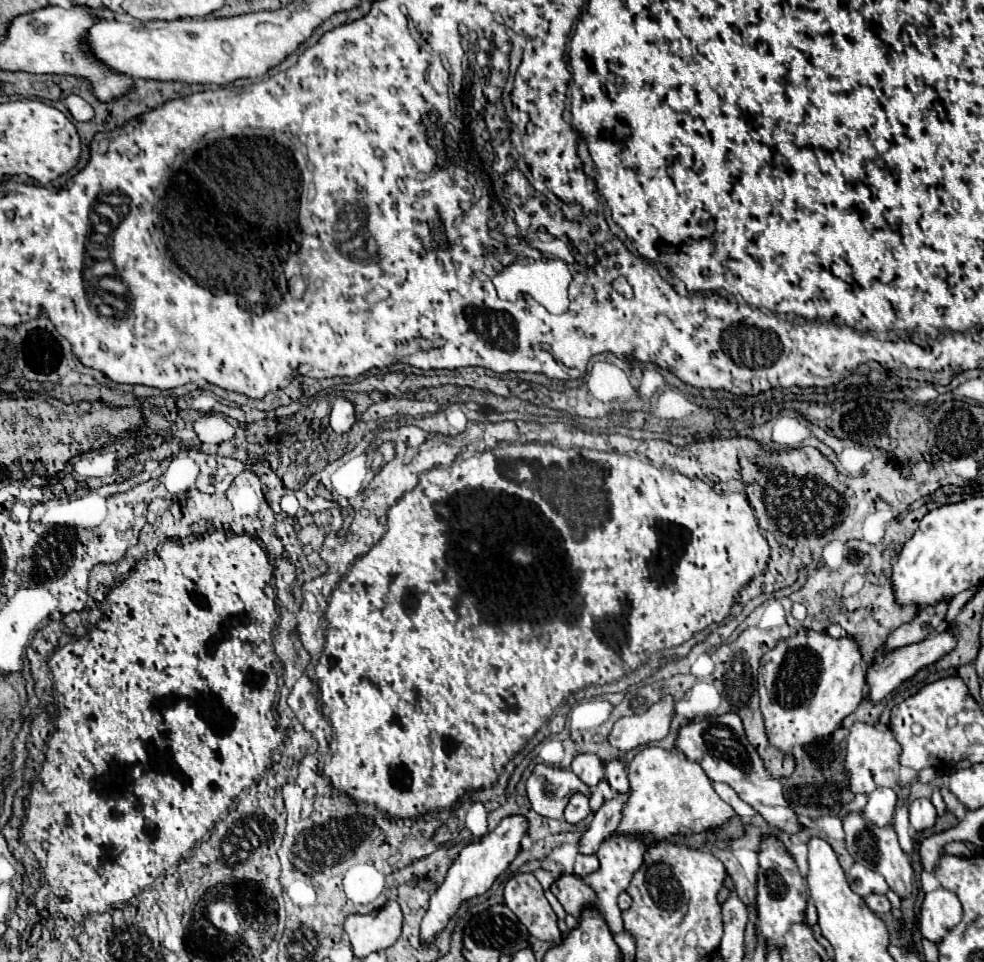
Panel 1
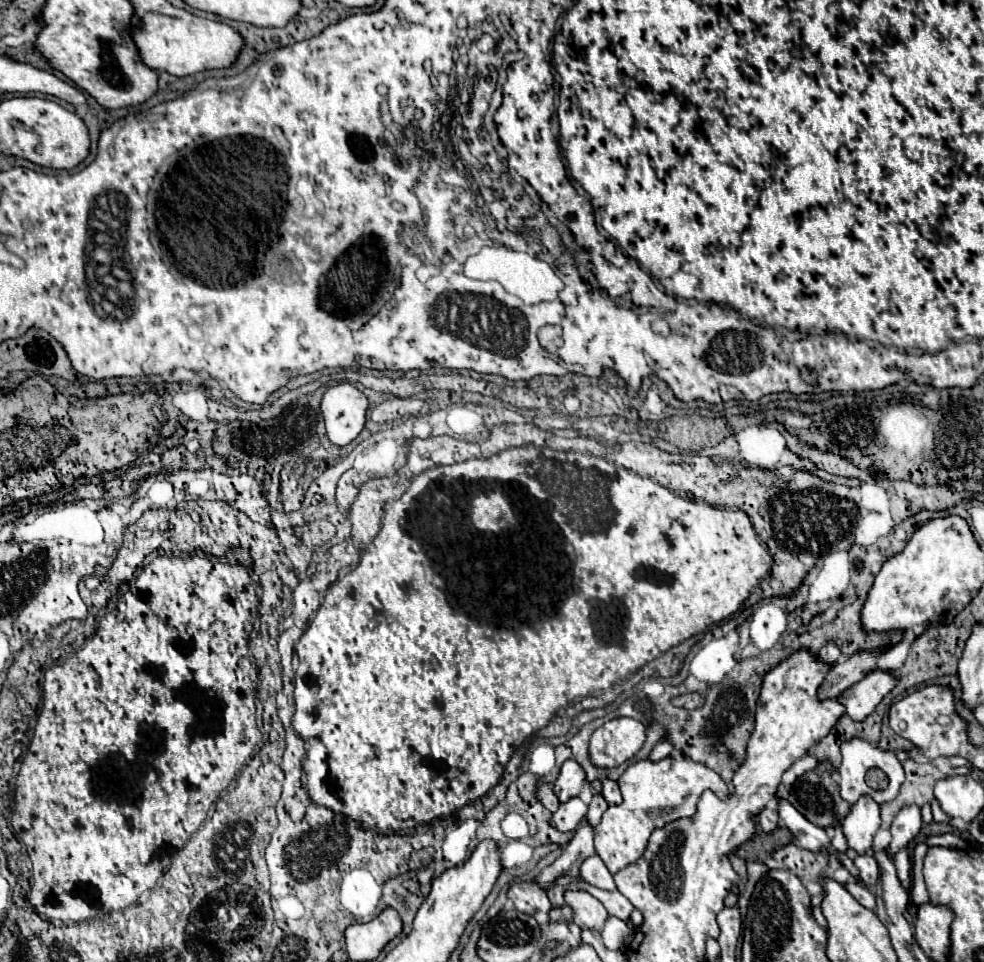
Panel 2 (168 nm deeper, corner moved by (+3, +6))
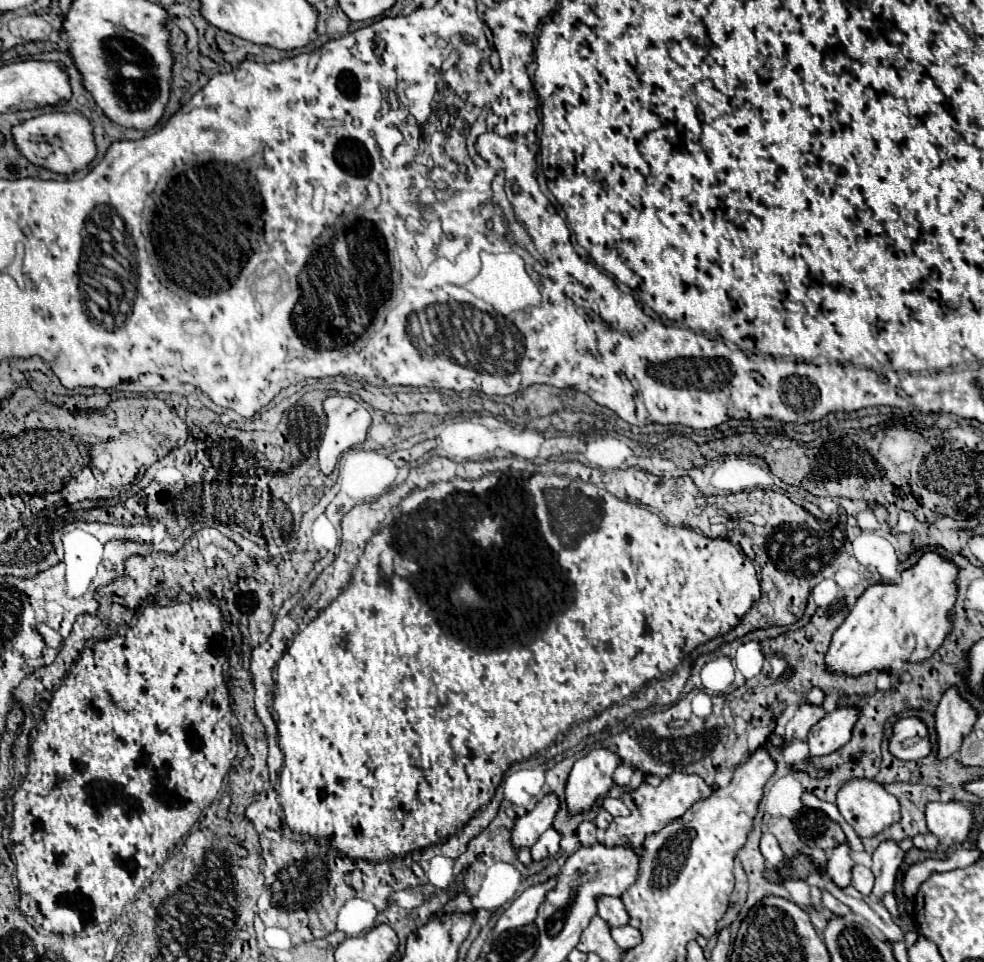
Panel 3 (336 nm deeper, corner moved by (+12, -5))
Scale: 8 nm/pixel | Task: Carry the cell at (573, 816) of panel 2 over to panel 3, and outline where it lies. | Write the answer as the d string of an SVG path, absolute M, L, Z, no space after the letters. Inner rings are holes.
M550 827L546 833L540 835L540 839L532 845L532 859L534 861L540 861L544 857L552 857L552 855L558 855L560 851L560 841L562 841L562 835L560 831L556 831L554 827Z

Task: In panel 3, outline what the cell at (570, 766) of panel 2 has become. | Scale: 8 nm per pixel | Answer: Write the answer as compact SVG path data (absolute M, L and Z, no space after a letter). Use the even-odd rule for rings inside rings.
M548 793L530 813L516 819L516 825L512 831L512 845L516 849L522 845L532 847L538 841L538 837L552 825L558 811L560 811L558 795Z

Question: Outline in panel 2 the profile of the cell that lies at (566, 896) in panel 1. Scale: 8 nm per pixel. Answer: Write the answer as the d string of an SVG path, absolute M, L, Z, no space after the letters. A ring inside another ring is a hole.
M565 892L565 902L573 908L573 912L577 912L575 924L581 930L589 928L589 930L601 932L609 914L597 898L593 898L587 892Z

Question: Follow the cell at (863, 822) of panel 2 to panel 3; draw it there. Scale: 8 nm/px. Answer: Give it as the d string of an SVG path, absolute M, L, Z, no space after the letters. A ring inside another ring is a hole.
M844 841L840 845L836 845L830 851L830 859L828 859L828 875L830 879L838 885L838 887L846 887L850 885L852 879L852 867L856 865L856 861L852 859L852 847Z

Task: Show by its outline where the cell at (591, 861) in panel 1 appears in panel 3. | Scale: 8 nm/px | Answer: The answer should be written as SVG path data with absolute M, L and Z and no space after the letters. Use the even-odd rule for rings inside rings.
M604 895L604 899L596 899L596 905L598 905L598 915L604 921L608 921L610 925L626 925L628 923L628 913L620 899Z

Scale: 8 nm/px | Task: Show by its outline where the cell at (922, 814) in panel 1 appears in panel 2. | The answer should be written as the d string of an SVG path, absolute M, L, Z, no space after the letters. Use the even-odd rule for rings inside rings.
M903 808L893 824L891 824L891 842L887 846L887 856L893 858L899 850L907 848L907 844L919 834L921 830L921 808Z

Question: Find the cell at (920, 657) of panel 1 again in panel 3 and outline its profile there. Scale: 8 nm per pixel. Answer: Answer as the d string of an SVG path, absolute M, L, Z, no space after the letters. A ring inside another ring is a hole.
M838 707L836 711L822 717L808 733L810 757L828 755L846 745L860 715L862 713L856 707Z

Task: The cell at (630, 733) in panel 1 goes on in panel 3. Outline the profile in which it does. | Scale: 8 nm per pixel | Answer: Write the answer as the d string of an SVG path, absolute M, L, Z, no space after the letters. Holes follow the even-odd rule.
M608 747L592 749L584 757L580 757L574 763L566 783L568 809L572 813L580 813L602 799L612 787L612 777L618 765L620 757Z

